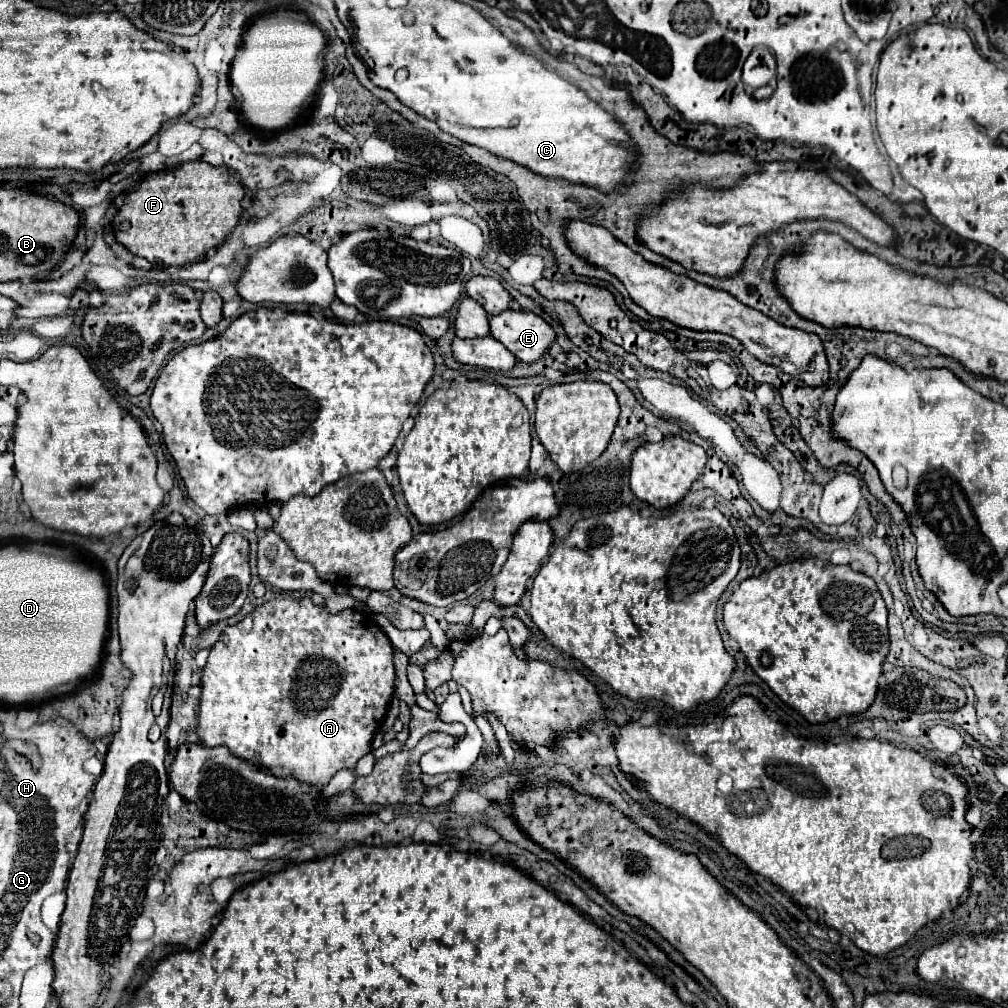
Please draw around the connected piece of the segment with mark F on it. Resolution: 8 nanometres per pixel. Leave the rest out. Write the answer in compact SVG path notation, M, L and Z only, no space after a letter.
M205 161L183 163L173 169L163 169L159 173L147 175L131 195L127 195L119 215L113 219L117 241L127 247L133 255L139 255L161 267L183 267L193 261L203 261L209 249L217 249L229 233L239 225L243 215L241 199L245 189L241 183L227 171L227 167L213 167Z

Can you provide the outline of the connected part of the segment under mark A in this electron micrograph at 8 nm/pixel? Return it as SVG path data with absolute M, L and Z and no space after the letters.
M309 597L305 599L271 599L263 603L261 607L253 609L249 615L245 615L243 621L225 627L225 631L219 635L219 641L211 647L207 665L203 667L201 677L201 697L199 697L199 713L197 713L197 727L195 733L205 747L227 747L231 755L253 763L259 769L271 771L275 777L281 779L295 779L307 785L317 787L319 791L329 783L329 779L341 771L341 769L353 769L355 763L371 751L371 739L373 733L383 719L387 705L393 697L393 679L395 679L395 663L393 663L393 645L383 633L383 629L373 621L373 617L345 609L337 615L327 615L321 605L313 605Z

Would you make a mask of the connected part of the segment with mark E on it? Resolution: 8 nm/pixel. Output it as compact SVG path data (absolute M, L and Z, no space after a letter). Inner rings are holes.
M503 311L489 319L491 337L501 341L519 361L539 363L555 343L553 327L529 311Z

